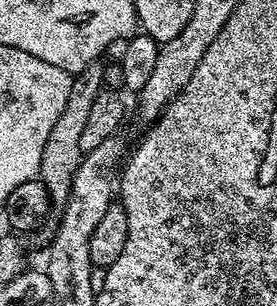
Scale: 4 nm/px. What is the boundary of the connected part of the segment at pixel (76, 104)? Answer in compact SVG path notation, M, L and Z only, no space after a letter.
M98 61L88 64L84 70L77 72L72 78L68 101L64 101L64 113L56 117L56 125L52 125L52 133L48 133L38 173L42 184L48 189L51 204L55 208L61 209L66 206L66 198L70 195L70 183L74 179L74 170L78 168L80 156L83 154L80 149L80 133L84 133L84 125L88 125L88 113L92 110L92 101L96 101L98 92L103 90L105 79L106 68Z

